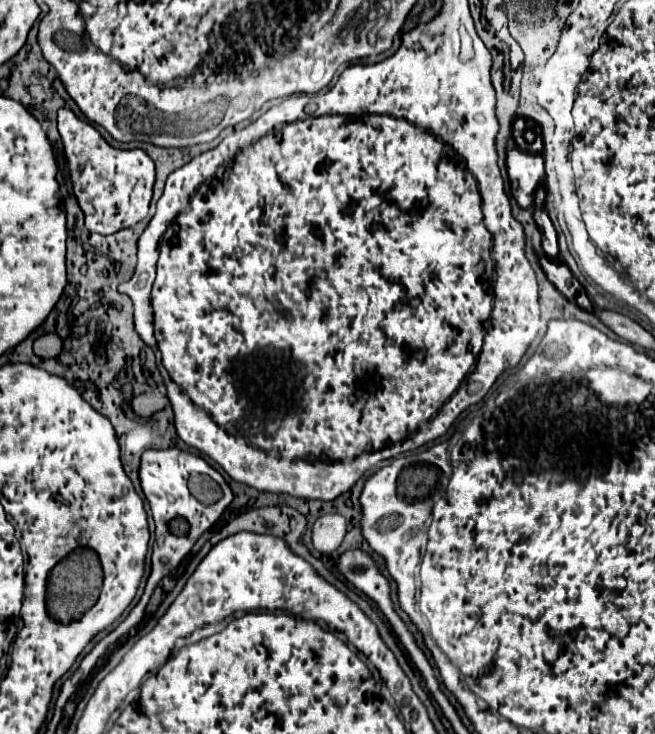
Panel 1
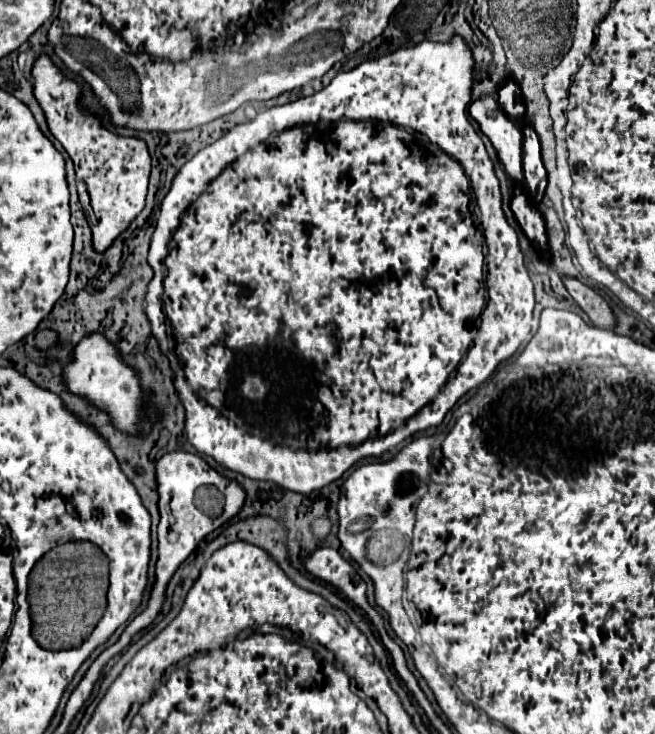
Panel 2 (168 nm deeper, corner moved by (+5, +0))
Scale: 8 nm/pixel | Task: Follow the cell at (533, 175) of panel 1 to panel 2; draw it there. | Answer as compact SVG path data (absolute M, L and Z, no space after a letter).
M482 95L470 105L470 115L478 121L482 133L492 141L498 151L500 163L504 165L510 179L516 183L524 181L522 169L522 131L506 113L502 113L496 97Z

